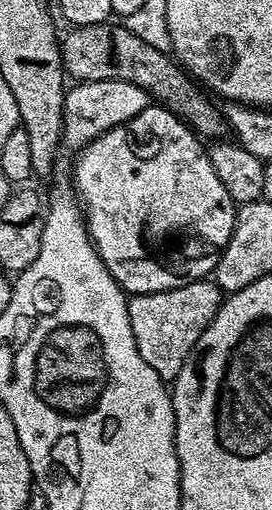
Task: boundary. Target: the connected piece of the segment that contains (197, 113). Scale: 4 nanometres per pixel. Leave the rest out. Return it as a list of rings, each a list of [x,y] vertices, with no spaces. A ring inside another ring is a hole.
[[[106,21],[73,27],[64,32],[61,44],[61,65],[70,80],[77,83],[107,81],[127,81],[149,94],[150,100],[169,110],[172,115],[183,120],[202,140],[221,141],[230,134],[229,123],[225,120],[222,108],[207,99],[192,78],[183,70],[180,63],[169,51],[155,49],[147,45],[143,37],[135,37],[128,27],[117,21]]]

